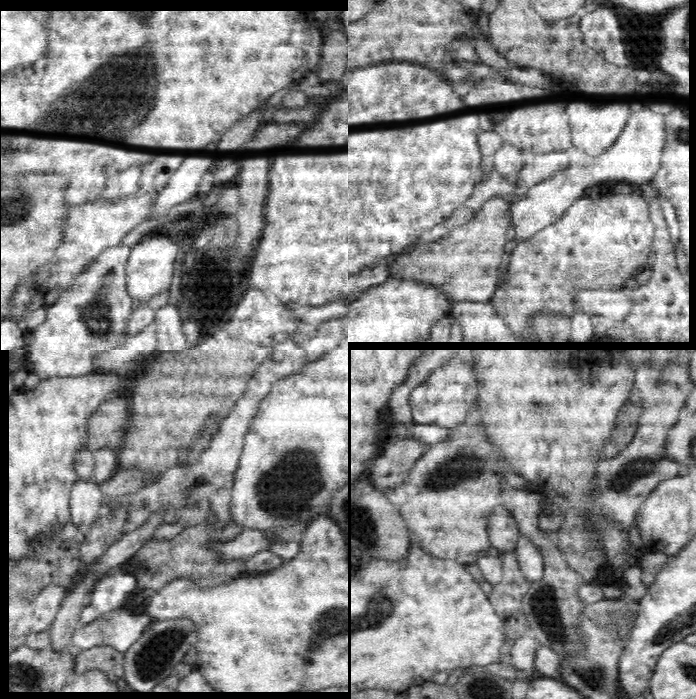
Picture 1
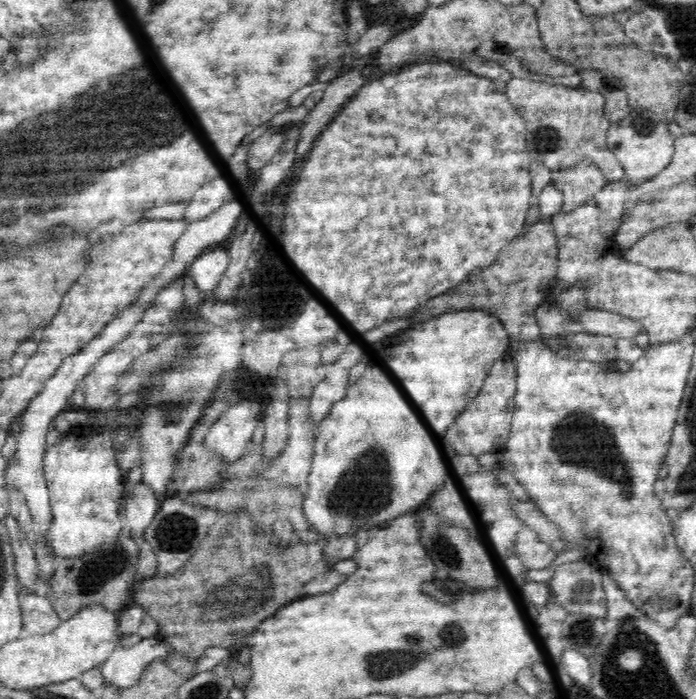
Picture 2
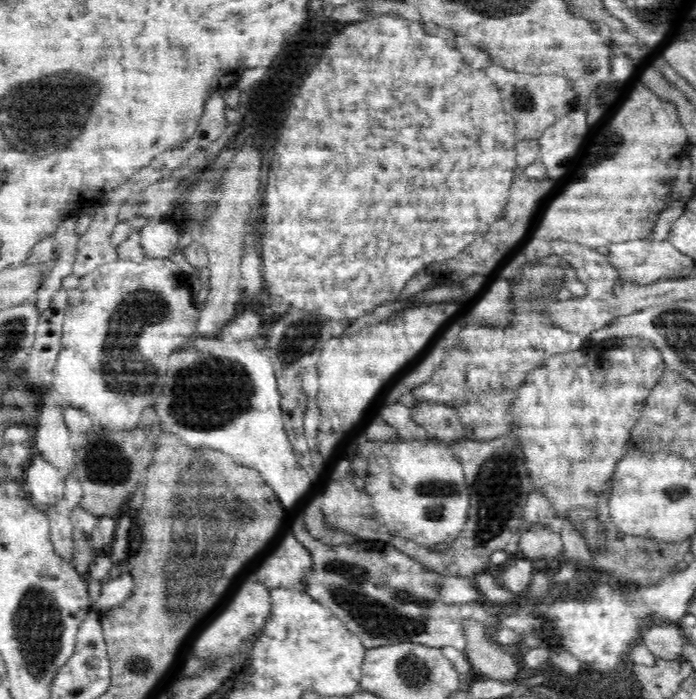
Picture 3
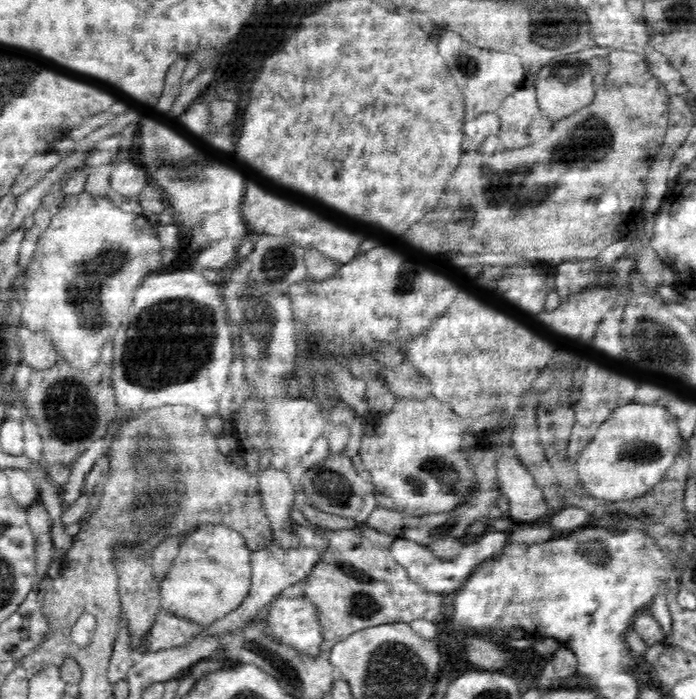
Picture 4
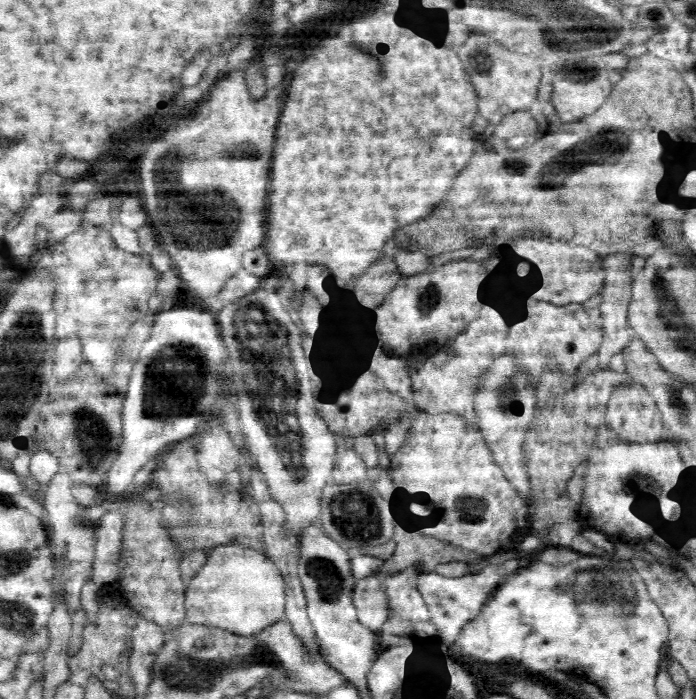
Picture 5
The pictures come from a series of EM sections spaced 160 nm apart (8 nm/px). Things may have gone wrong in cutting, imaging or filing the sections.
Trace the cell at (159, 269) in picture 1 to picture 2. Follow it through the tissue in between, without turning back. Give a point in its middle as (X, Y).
(207, 269)

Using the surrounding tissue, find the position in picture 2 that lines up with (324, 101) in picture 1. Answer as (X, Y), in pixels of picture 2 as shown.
(359, 101)

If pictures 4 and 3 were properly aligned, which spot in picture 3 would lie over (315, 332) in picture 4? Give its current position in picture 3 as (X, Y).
(351, 386)

